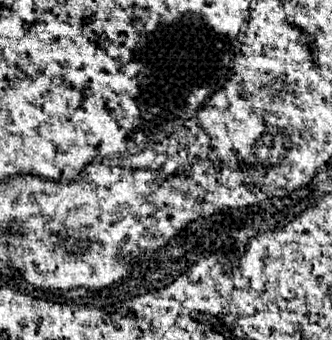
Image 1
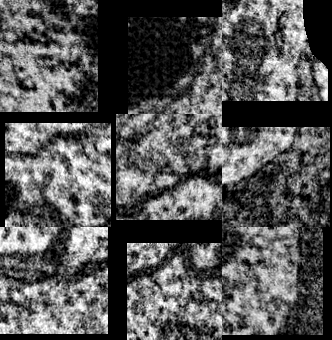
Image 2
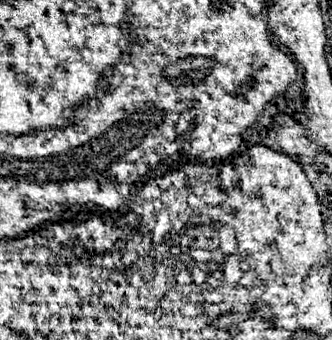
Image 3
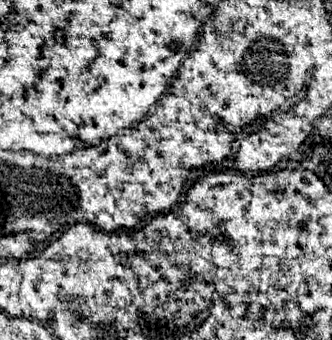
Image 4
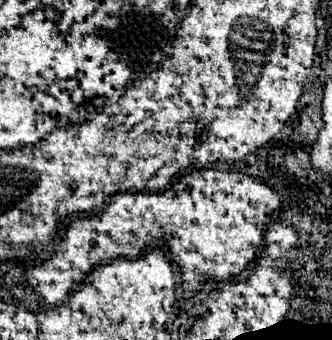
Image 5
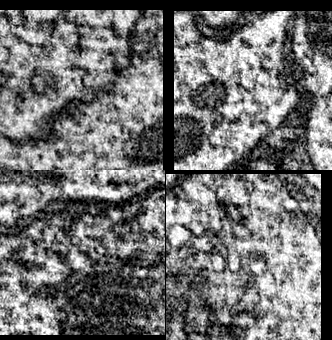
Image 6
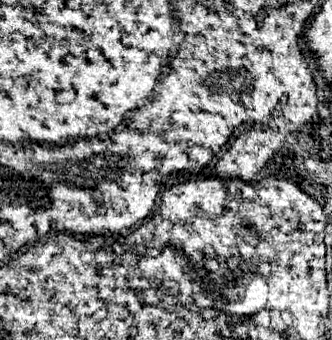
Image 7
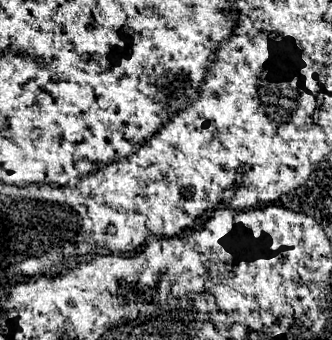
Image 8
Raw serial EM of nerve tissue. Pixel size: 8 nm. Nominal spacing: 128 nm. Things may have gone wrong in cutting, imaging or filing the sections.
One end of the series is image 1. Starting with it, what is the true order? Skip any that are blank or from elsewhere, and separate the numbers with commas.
1, 2, 5, 8, 4, 7, 3, 6

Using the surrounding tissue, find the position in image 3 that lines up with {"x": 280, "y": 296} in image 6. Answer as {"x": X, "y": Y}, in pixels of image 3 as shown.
{"x": 283, "y": 269}

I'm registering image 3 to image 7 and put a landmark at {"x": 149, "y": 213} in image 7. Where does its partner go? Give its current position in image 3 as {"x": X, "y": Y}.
{"x": 140, "y": 199}

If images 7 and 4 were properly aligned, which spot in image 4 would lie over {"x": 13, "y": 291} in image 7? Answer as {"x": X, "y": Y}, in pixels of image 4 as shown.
{"x": 38, "y": 288}

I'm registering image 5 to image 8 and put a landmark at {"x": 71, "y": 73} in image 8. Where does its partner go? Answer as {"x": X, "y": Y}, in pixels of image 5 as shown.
{"x": 34, "y": 29}

